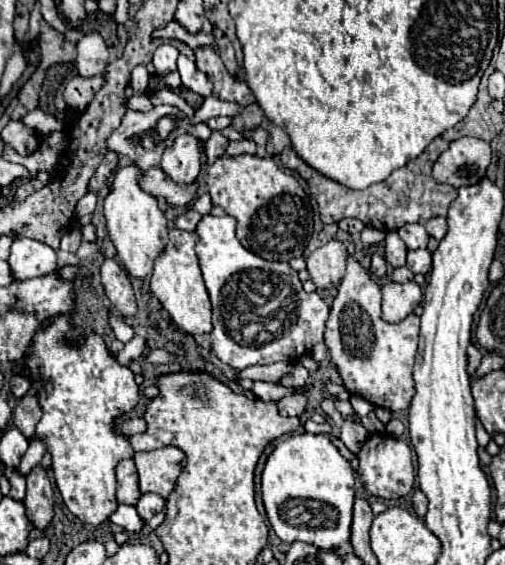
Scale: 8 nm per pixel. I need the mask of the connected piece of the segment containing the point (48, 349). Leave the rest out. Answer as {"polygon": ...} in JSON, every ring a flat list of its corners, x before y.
{"polygon":[[56,316,56,318,46,320,46,326,36,334,36,338,34,338,34,342,32,342,32,354,28,356,26,370,22,370,22,374,26,374,26,376,30,376,30,378,40,376,40,378,44,380,44,388,42,388,42,392,38,394,40,406,42,406,42,412,44,412,44,414,42,414,42,420,40,420,40,424,38,424,38,428,36,428,36,436,38,436,40,440,44,440,46,450,48,450,48,454,52,456,52,472,54,472,56,486,58,486,58,490,60,490,60,494,62,494,62,498,64,498,64,504,66,504,68,510,70,510,74,516,78,516,82,522,100,524,100,520,108,520,108,518,114,514,114,510,118,508,118,502,116,502,116,474,114,474,114,468,116,468,116,464,118,464,120,460,126,460,126,458,132,458,132,456,134,456,134,450,130,448,128,436,116,434,116,430,114,430,114,418,122,416,124,412,130,412,130,410,136,406,140,390,138,390,138,384,134,382,134,372,132,372,128,366,120,366,120,364,116,362,116,358,110,356,110,352,108,352,104,340,102,340,98,334,90,332,90,334,86,336,86,342,84,342,82,346,70,346,70,344,64,344,64,342,62,342,62,336,64,336,64,332,66,332,68,328,70,328,70,322,68,322,66,316]]}

